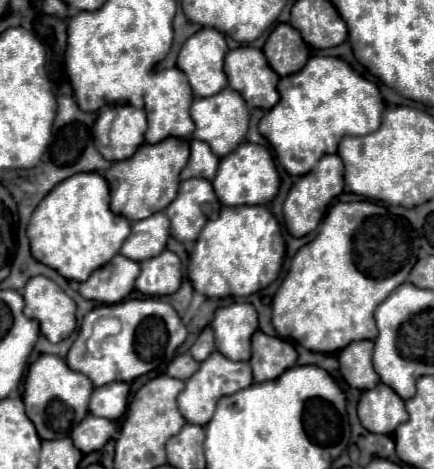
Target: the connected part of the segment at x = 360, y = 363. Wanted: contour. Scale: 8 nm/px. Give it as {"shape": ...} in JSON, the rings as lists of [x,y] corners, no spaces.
{"shape":[[[362,340],[362,342],[352,342],[338,354],[340,374],[352,388],[368,390],[380,382],[376,370],[372,368],[372,350],[374,342]]]}

